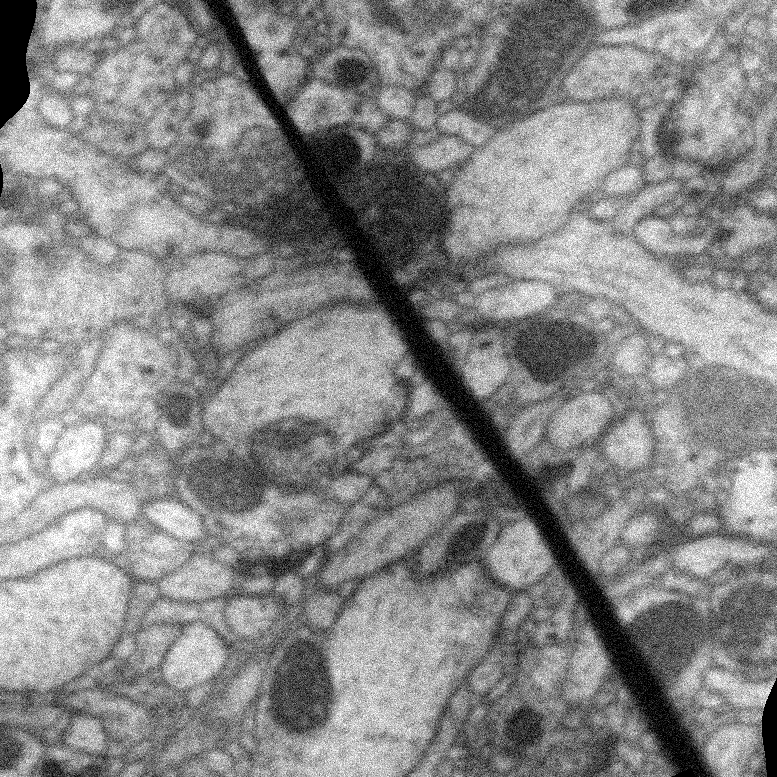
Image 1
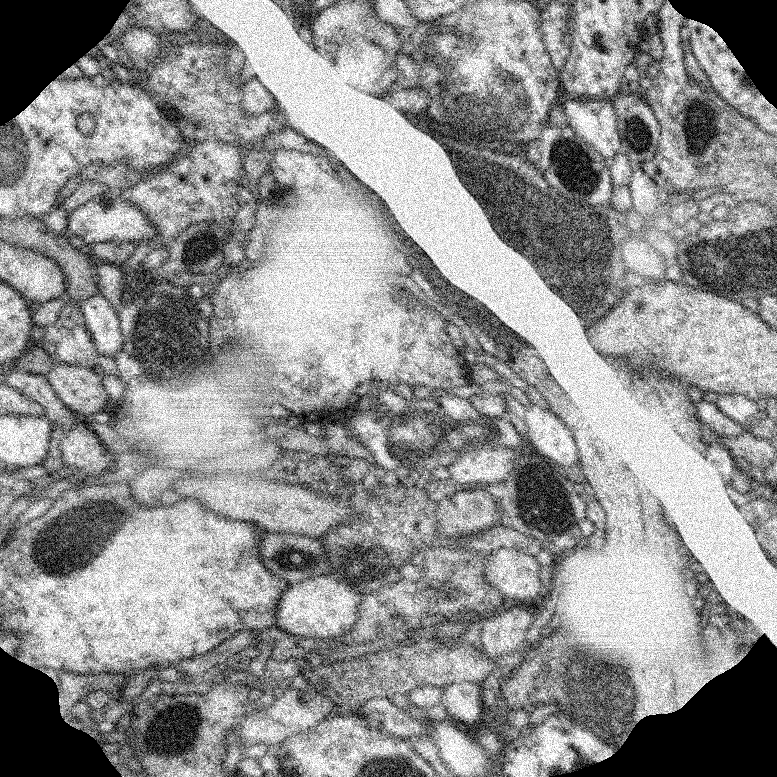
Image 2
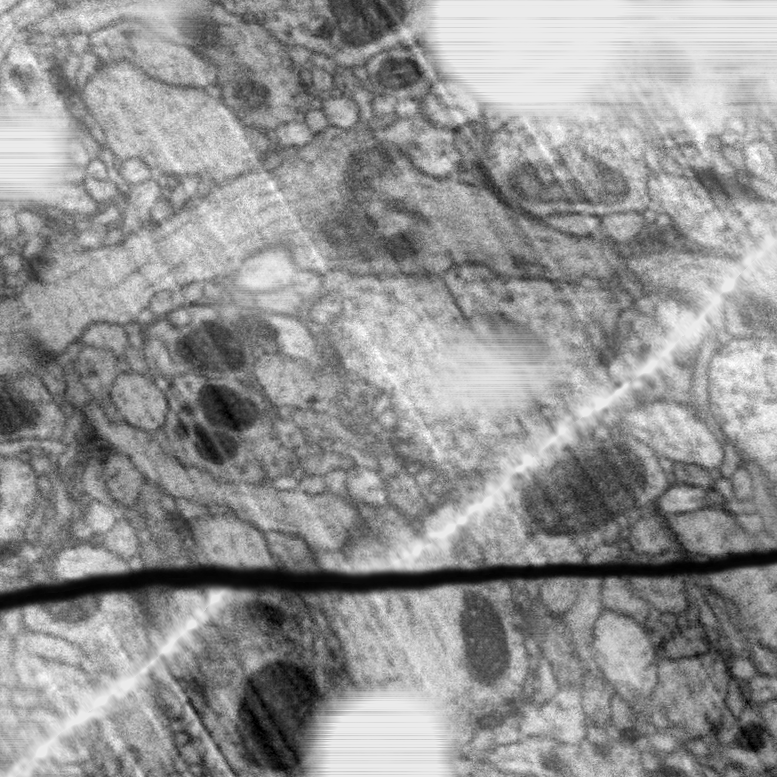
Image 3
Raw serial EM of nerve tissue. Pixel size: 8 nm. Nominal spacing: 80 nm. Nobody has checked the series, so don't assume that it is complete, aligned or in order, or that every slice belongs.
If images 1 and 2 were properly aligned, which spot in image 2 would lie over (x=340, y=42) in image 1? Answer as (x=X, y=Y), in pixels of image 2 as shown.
(x=649, y=107)

